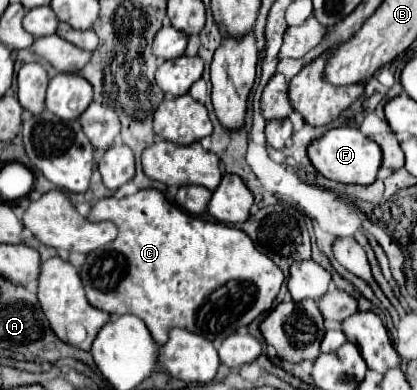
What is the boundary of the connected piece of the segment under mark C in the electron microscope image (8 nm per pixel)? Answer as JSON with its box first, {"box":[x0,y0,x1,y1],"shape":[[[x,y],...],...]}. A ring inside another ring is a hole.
{"box":[80,189,284,345],"shape":[[[142,189],[124,199],[100,199],[94,203],[86,219],[112,221],[118,229],[118,237],[98,251],[90,251],[80,267],[80,279],[88,303],[110,315],[130,313],[140,317],[158,345],[168,341],[168,331],[172,327],[188,329],[220,345],[222,339],[242,327],[248,327],[256,317],[268,311],[284,281],[282,271],[272,263],[272,259],[256,251],[252,239],[248,239],[244,231],[190,215],[184,209],[168,203],[166,197],[156,189]]]}

